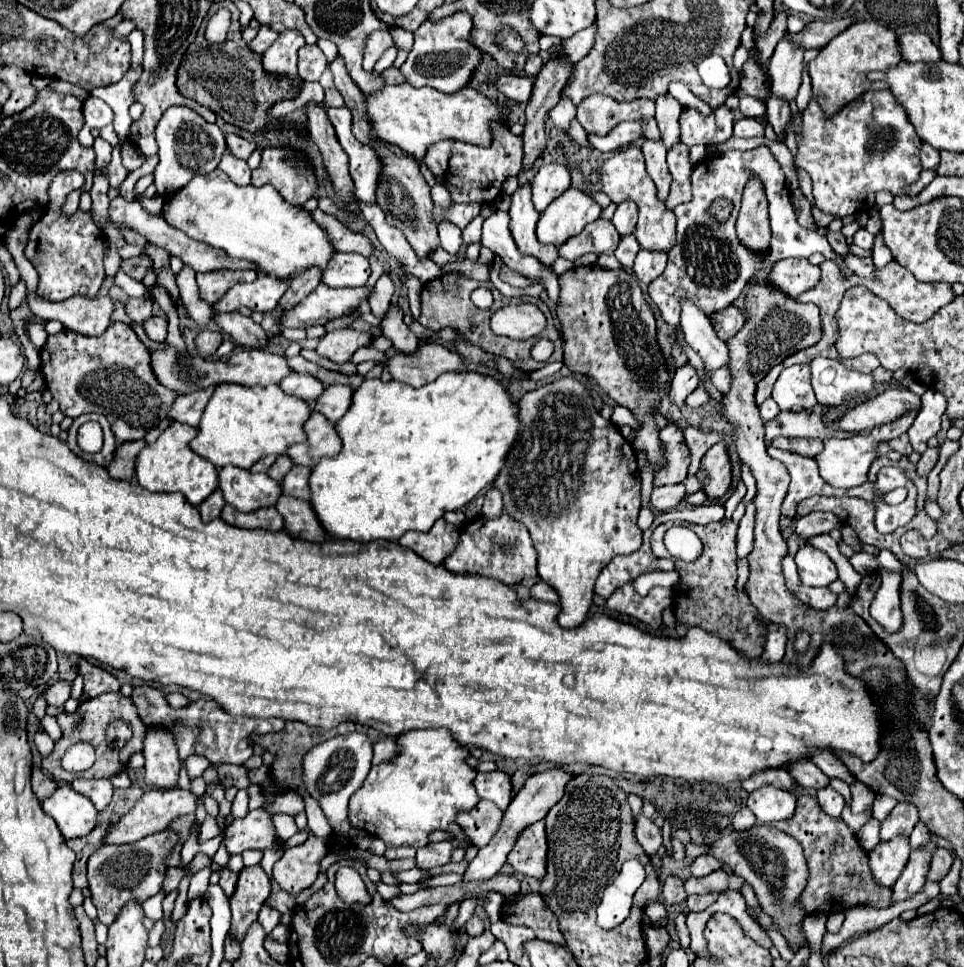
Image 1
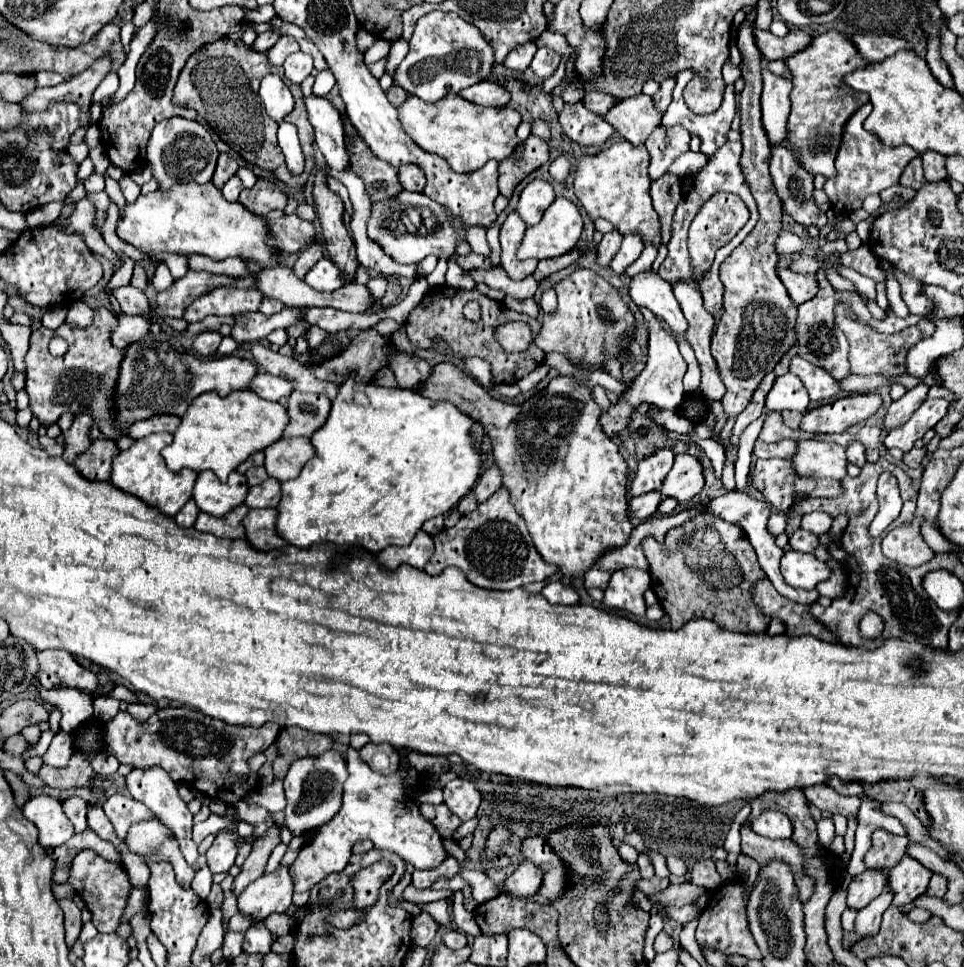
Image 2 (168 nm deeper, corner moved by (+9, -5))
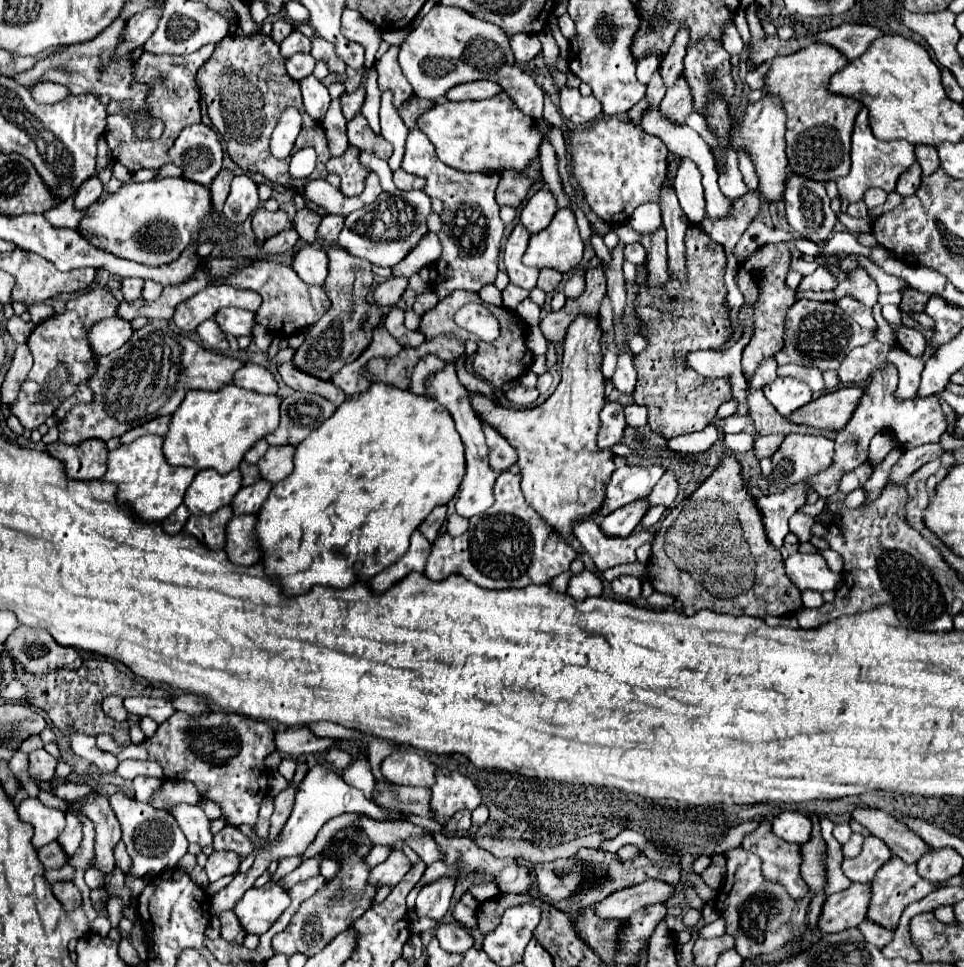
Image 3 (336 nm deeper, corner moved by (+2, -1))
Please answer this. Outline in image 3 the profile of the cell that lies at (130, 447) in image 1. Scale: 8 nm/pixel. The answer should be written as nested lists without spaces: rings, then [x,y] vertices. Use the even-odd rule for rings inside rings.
[[[90,439],[80,445],[66,445],[66,443],[52,443],[48,445],[50,455],[58,457],[66,465],[66,475],[74,480],[98,480],[106,473],[106,459],[108,449],[106,443],[100,439]]]

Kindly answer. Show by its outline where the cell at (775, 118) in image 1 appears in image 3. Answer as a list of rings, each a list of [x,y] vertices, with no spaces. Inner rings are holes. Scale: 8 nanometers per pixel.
[[[790,173],[784,189],[784,205],[790,227],[806,239],[826,241],[836,223],[824,183]]]

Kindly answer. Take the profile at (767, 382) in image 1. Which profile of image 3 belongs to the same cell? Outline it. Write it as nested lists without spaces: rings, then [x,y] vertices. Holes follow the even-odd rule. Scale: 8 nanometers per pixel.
[[[774,357],[766,359],[766,361],[758,367],[754,379],[750,379],[750,387],[758,387],[758,389],[762,389],[762,387],[766,387],[766,383],[772,383],[772,381],[778,377],[776,369],[778,369],[778,363],[774,361]]]

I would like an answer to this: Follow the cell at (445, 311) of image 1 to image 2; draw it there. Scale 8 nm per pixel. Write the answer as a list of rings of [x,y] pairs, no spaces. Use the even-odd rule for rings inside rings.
[[[443,285],[443,287],[433,287],[433,289],[427,291],[423,301],[409,313],[409,319],[405,323],[405,331],[407,331],[407,339],[413,345],[417,345],[419,349],[433,351],[435,349],[433,347],[435,339],[441,339],[449,345],[447,359],[459,363],[461,359],[467,359],[467,357],[481,357],[491,365],[493,383],[517,383],[519,379],[523,379],[527,373],[531,373],[535,367],[539,367],[543,363],[543,351],[535,343],[531,343],[527,347],[527,351],[523,351],[523,353],[507,353],[499,345],[499,341],[495,339],[495,331],[497,331],[499,325],[505,325],[509,321],[527,323],[531,327],[533,337],[539,335],[541,323],[537,319],[531,319],[523,313],[511,311],[503,303],[481,295],[477,289],[475,291],[465,291],[465,289],[453,289],[453,287]],[[467,301],[477,301],[481,305],[479,323],[471,323],[463,317],[463,307],[465,307]]]

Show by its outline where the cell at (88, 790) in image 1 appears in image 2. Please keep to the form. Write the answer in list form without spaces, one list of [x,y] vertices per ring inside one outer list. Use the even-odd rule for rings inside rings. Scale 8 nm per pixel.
[[[69,797],[65,803],[63,803],[63,811],[67,815],[67,819],[73,823],[73,829],[75,833],[81,833],[87,829],[87,803],[81,799],[81,797]]]

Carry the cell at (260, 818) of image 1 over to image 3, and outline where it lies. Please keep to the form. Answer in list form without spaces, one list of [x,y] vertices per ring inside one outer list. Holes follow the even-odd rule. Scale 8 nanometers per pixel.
[[[212,851],[204,869],[208,873],[208,879],[216,881],[224,875],[236,873],[238,865],[240,865],[240,857],[234,851]]]

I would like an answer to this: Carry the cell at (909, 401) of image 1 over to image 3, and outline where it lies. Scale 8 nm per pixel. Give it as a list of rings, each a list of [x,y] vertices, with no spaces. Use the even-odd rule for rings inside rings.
[[[846,387],[832,393],[820,395],[816,401],[810,401],[802,409],[794,411],[788,419],[792,423],[812,425],[816,429],[840,431],[850,421],[850,415],[856,411],[858,401],[866,393],[862,387]]]

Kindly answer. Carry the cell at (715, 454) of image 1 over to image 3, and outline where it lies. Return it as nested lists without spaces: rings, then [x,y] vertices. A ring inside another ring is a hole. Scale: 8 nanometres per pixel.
[[[666,471],[664,477],[658,481],[658,485],[652,489],[652,493],[646,497],[650,505],[666,505],[670,507],[670,503],[676,499],[678,489],[680,487],[680,477],[674,471]]]

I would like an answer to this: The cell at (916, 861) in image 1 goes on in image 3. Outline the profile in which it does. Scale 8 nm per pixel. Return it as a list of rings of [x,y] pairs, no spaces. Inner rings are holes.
[[[864,919],[864,921],[858,925],[858,929],[862,931],[864,939],[866,939],[868,943],[876,945],[878,949],[880,949],[880,947],[884,947],[886,943],[890,943],[892,931],[886,931],[886,929],[878,927],[878,923],[868,923],[868,919]]]

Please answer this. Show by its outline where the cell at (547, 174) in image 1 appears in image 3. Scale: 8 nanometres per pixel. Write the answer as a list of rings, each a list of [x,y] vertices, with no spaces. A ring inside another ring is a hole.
[[[544,187],[528,199],[528,203],[520,213],[520,221],[530,233],[538,233],[550,225],[554,213],[556,213],[556,197],[550,191],[550,187]]]

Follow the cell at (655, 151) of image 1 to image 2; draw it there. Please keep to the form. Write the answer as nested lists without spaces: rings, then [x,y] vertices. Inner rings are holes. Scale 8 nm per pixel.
[[[681,125],[655,127],[655,131],[645,141],[645,147],[651,155],[651,165],[649,165],[651,179],[659,179],[679,155],[689,151],[689,139],[691,133]]]

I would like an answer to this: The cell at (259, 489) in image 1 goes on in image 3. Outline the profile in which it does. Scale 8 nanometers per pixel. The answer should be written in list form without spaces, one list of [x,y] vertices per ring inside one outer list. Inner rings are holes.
[[[214,469],[198,471],[192,485],[184,495],[184,503],[192,515],[214,513],[224,505],[232,503],[232,497],[242,487],[242,473],[230,471],[228,475],[220,475]]]

